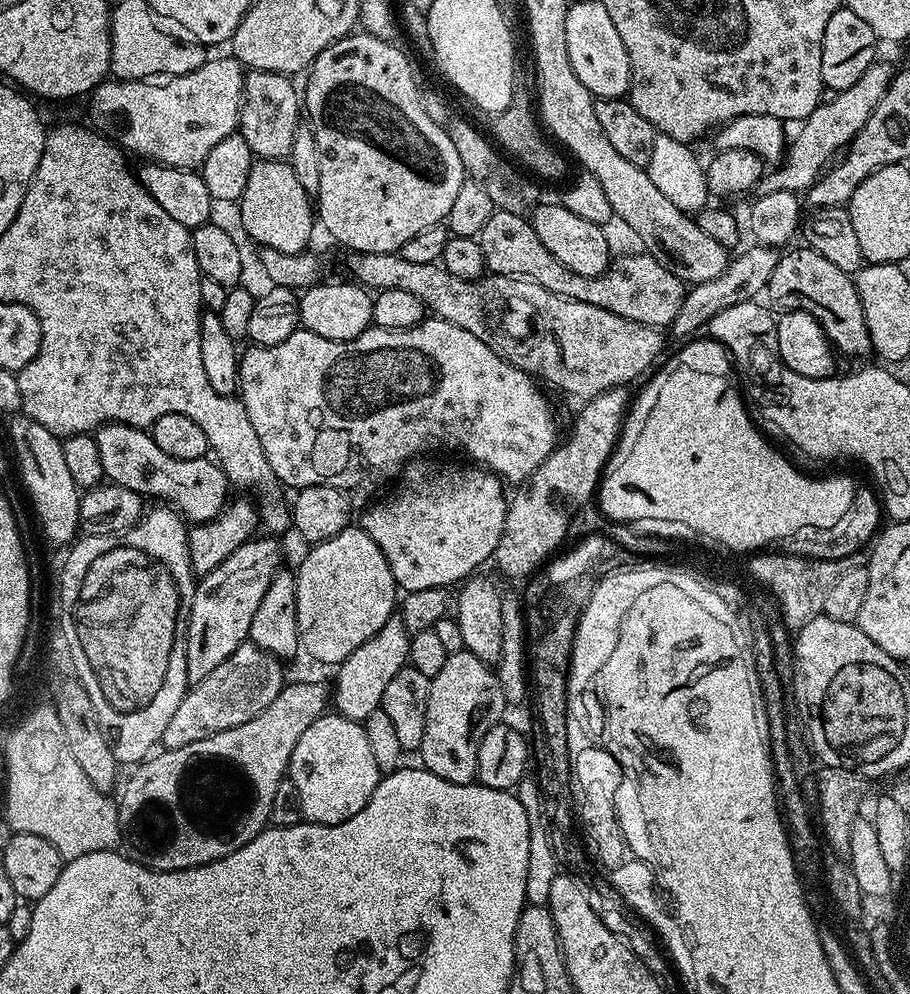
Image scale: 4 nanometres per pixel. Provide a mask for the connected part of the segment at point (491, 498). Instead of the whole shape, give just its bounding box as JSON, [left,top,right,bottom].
[362,458,509,593]

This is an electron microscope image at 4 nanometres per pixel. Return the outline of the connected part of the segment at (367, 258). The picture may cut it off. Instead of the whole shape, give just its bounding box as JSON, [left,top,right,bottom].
[349,252,665,402]

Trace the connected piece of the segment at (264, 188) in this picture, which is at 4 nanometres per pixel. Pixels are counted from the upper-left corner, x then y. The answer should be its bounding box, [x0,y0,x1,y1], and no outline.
[238,159,314,254]

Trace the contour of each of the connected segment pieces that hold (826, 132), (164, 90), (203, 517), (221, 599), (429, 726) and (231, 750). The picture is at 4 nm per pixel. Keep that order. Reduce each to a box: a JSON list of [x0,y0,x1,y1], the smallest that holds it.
[[755,62,894,196],[90,58,244,170],[94,424,230,524],[186,538,281,685],[418,650,506,784],[118,680,329,872]]

